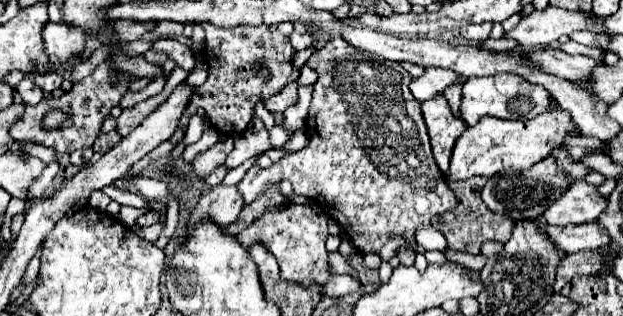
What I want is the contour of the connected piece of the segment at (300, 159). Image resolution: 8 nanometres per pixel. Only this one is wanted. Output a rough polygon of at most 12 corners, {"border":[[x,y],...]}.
{"border":[[331,38],[309,144],[253,164],[245,204],[289,180],[359,254],[457,198],[397,62]]}

